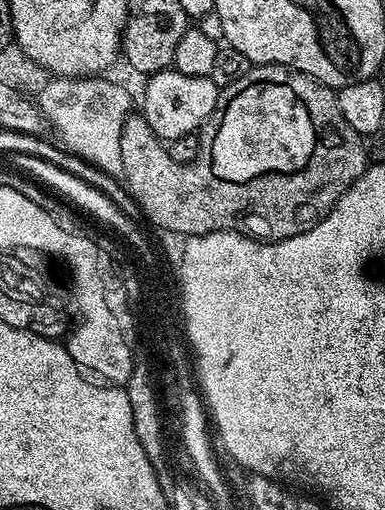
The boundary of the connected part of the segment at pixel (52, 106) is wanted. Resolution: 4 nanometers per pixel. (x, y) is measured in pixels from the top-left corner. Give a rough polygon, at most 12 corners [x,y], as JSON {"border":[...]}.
{"border":[[54,76],[35,97],[68,152],[120,174],[129,93]]}

